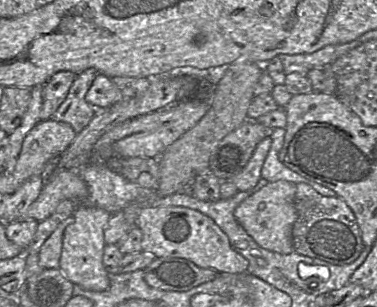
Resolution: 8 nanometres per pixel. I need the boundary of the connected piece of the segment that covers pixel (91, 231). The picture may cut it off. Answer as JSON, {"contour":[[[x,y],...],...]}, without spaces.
{"contour":[[[81,204],[72,213],[73,222],[66,227],[63,234],[58,269],[73,284],[89,291],[105,291],[110,285],[109,273],[103,264],[103,253],[106,245],[104,231],[110,215],[111,213],[101,208]]]}

